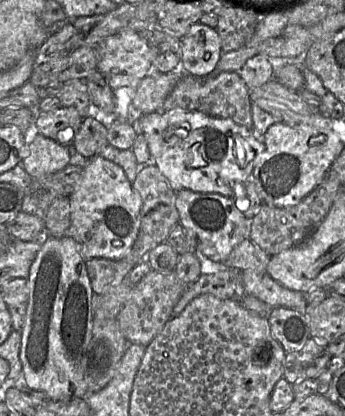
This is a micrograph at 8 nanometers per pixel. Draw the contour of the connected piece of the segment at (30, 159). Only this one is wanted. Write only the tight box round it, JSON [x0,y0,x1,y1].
[21,133,70,179]

